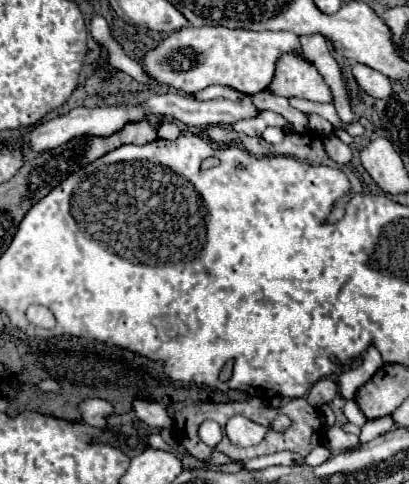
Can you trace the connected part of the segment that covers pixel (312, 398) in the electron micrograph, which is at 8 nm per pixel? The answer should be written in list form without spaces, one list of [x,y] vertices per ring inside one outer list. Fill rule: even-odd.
[[[324,378],[324,380],[318,380],[318,382],[312,386],[312,390],[308,392],[308,398],[306,398],[306,400],[308,400],[312,406],[322,406],[322,404],[332,402],[336,394],[338,394],[338,384],[336,384],[336,380]]]

